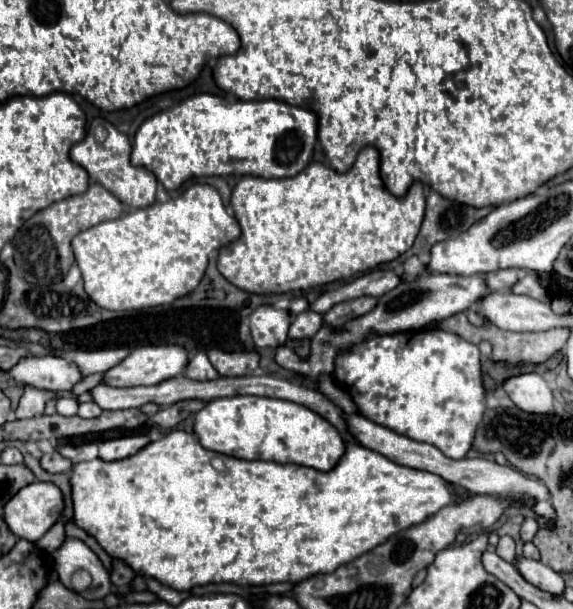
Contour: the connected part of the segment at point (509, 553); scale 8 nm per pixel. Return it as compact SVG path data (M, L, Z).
M500 537L498 545L496 545L496 553L504 559L504 561L512 561L514 559L514 541L512 537Z

